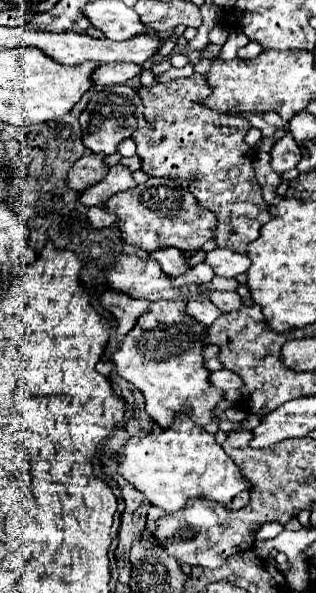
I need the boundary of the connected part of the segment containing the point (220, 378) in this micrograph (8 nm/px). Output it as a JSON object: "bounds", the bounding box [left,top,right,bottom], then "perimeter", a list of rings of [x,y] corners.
{"bounds":[210,370,242,390],"perimeter":[[[218,370],[210,374],[210,384],[214,384],[220,390],[230,390],[230,388],[240,388],[242,386],[242,378],[238,378],[234,372],[230,370]]]}

